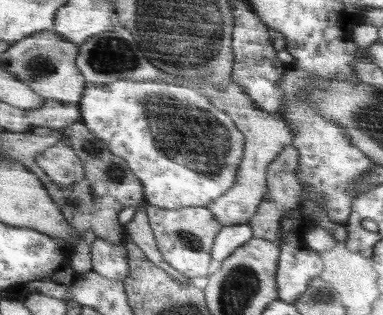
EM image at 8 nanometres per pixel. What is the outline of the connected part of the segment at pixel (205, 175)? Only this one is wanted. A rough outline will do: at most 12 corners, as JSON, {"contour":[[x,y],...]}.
{"contour":[[90,84],[83,121],[149,205],[209,207],[246,139],[200,91]]}

